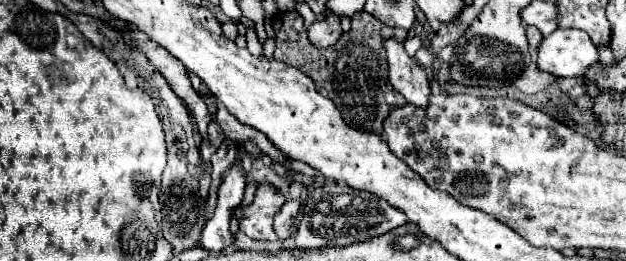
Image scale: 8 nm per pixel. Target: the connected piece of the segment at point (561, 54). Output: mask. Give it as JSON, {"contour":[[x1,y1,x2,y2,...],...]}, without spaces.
{"contour":[[557,28,537,48,537,66,553,76,581,78,599,58,593,40,583,30]]}

